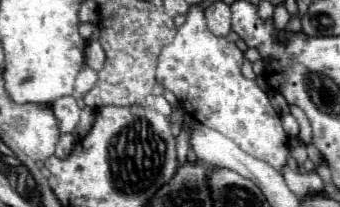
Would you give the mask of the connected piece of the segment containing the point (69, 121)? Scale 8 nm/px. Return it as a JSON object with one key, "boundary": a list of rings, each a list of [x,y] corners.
{"boundary":[[[68,95],[68,97],[60,97],[52,103],[52,109],[54,109],[54,115],[58,119],[58,125],[60,125],[60,131],[62,133],[72,133],[74,127],[78,125],[78,115],[80,115],[80,107],[78,107],[78,101]]]}

